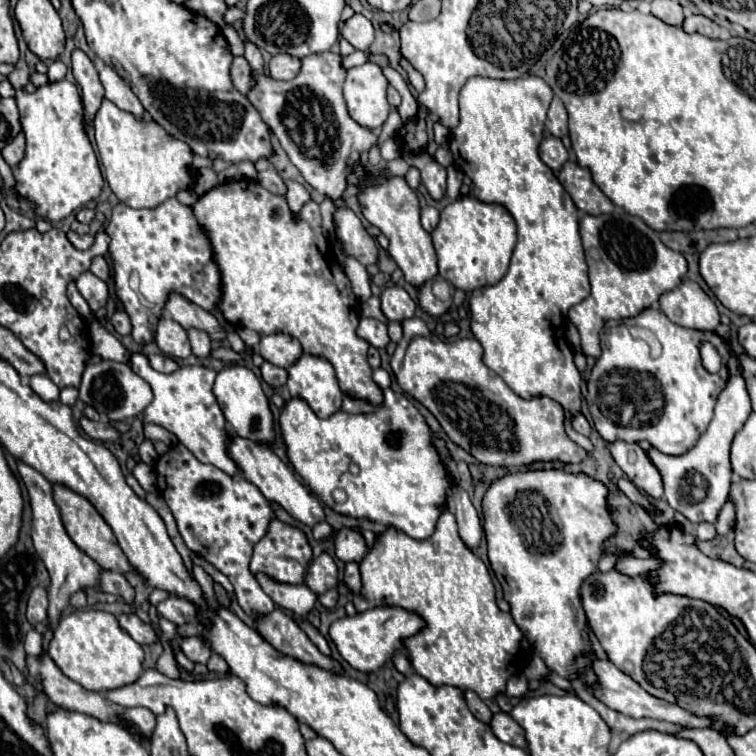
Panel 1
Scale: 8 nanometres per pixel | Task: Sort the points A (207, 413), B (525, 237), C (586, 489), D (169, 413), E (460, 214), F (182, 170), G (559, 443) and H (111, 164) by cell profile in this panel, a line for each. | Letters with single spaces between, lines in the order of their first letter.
A D
B
C
E
F H
G

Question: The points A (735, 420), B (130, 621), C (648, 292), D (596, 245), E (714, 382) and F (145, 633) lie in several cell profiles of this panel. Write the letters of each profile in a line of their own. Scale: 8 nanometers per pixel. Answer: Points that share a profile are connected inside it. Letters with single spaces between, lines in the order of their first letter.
A
B F
C D
E

